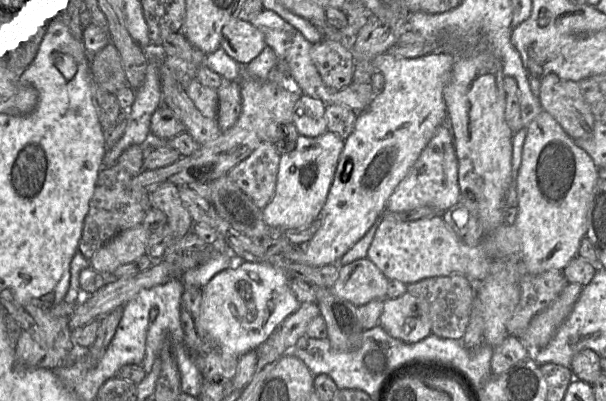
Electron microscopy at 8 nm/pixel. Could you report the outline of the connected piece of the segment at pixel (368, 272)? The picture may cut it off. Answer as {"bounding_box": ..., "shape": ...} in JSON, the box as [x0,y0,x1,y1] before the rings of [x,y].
{"bounding_box":[331,258,389,306],"shape":[[[368,258],[357,259],[339,267],[331,292],[355,306],[387,297],[389,280]]]}

